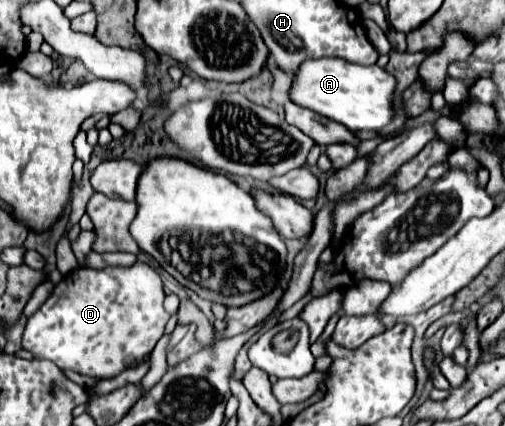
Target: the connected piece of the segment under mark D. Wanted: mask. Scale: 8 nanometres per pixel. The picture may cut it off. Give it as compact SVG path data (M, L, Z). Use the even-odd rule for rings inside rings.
M141 261L131 267L79 267L53 289L41 309L27 321L23 333L23 349L31 351L37 359L53 361L59 369L71 369L81 375L93 375L103 379L115 377L137 361L141 361L143 355L151 353L155 343L161 339L165 323L169 321L169 313L163 307L163 299L165 293L161 277Z

